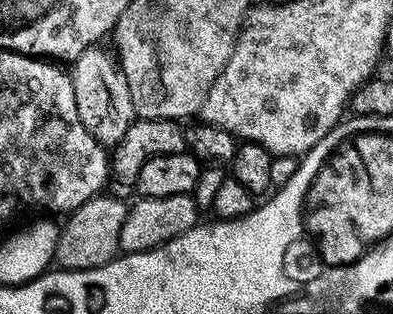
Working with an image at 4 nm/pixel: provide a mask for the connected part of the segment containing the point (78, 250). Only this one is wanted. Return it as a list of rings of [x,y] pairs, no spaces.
[[[111,192],[95,194],[63,219],[56,245],[55,265],[62,270],[93,270],[102,268],[121,253],[122,224],[126,224],[130,206],[125,199]]]

